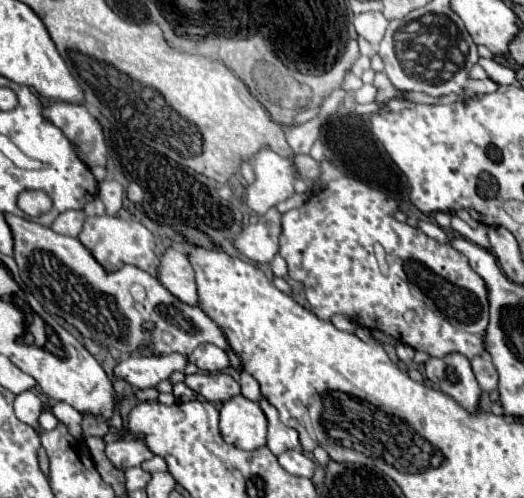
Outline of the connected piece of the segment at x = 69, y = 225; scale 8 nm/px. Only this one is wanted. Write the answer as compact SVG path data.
M68 210L54 220L52 230L64 236L78 236L82 230L82 224L84 224L84 214L80 210Z

